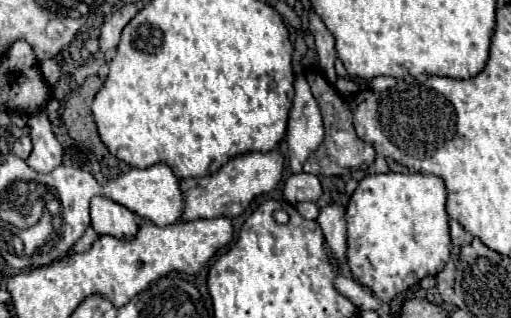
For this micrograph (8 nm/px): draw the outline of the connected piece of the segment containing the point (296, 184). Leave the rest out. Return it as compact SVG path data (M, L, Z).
M293 174L285 180L285 188L283 188L283 196L289 204L297 204L297 202L305 202L305 200L311 200L311 202L317 202L323 194L323 188L321 188L321 182L317 176L313 174Z

